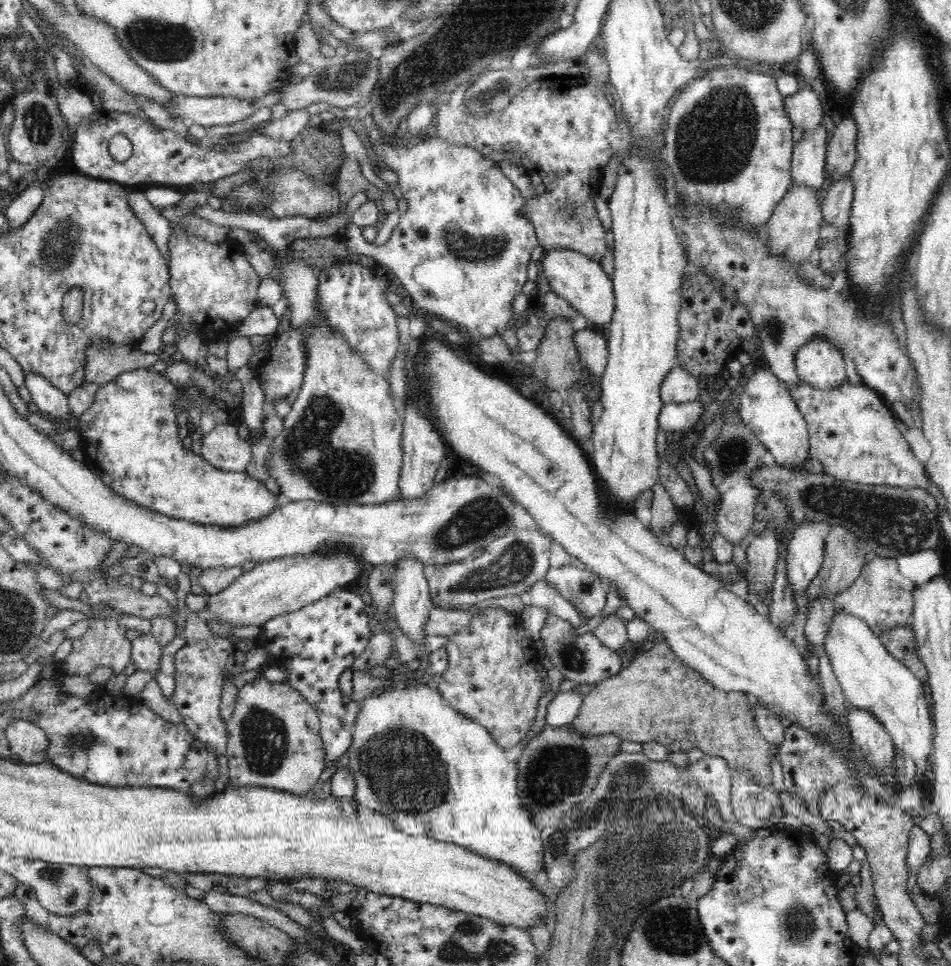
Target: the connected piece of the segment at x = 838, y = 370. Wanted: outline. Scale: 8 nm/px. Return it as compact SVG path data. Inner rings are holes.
M814 339L796 354L796 370L802 383L828 391L843 386L850 367L835 346L826 339Z

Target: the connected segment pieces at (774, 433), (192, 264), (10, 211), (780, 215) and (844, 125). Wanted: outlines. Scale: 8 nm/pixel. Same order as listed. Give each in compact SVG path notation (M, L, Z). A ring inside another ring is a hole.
M758 368L750 378L747 378L748 382L743 385L743 393L740 394L741 407L739 408L739 414L742 420L746 423L749 429L764 445L768 451L775 457L776 463L780 465L786 465L788 467L794 467L794 469L804 469L805 460L810 458L809 456L809 428L804 419L802 411L799 410L795 397L791 394L789 386L769 368Z
M171 227L168 238L170 256L170 291L180 314L178 336L190 334L205 343L232 335L238 326L259 306L258 292L262 278L246 258L243 245L230 237L206 242L185 228Z
M48 182L32 183L26 190L22 191L8 206L6 210L6 227L9 232L18 232L33 212L39 207L43 197L43 188Z
M792 183L785 195L776 203L764 228L770 233L773 252L788 255L791 260L809 259L820 241L820 228L824 224L823 202L816 187L808 183Z
M852 115L846 116L834 130L826 150L826 174L830 184L853 170L857 159L858 125Z

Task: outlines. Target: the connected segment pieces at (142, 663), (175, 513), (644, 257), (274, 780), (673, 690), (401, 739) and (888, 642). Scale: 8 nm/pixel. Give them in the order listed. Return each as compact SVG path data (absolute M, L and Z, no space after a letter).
M152 633L144 634L138 638L138 641L132 642L132 660L136 670L149 672L156 676L162 666L163 648L158 641L152 636Z
M151 368L123 372L102 385L92 406L77 418L77 430L82 440L85 454L83 462L86 466L122 498L168 518L205 527L219 527L225 531L240 529L266 518L283 506L286 499L280 493L276 496L269 492L266 483L256 480L246 470L218 470L205 462L201 454L195 454L191 449L183 447L172 406L176 387L166 380L163 373Z
M643 156L637 158L628 158L624 160L624 165L618 168L618 176L615 184L615 189L608 199L610 211L612 211L612 232L614 234L614 247L613 256L615 261L615 271L611 280L613 281L613 290L615 293L615 312L613 313L613 320L610 324L610 334L607 334L607 347L609 350L607 365L605 366L605 372L601 375L602 382L602 396L600 396L600 403L603 405L602 416L593 422L593 429L589 436L589 453L590 459L593 463L593 468L596 471L596 475L599 476L600 486L610 496L616 504L626 504L627 508L632 509L632 504L640 496L640 494L646 490L649 490L652 485L655 484L655 480L658 479L658 457L656 451L656 434L658 434L658 415L660 414L662 405L664 405L661 398L661 389L664 382L664 378L668 376L668 372L672 368L677 366L677 342L680 337L680 324L679 317L682 305L682 284L683 284L683 271L687 265L686 256L682 251L681 244L678 237L674 232L674 227L670 222L670 211L665 196L663 195L663 188L659 186L659 179L655 178L656 168L655 164L645 160Z
M259 675L246 682L238 692L238 702L230 719L226 720L230 785L234 787L264 787L284 791L296 796L313 792L316 781L325 768L324 747L320 735L318 711L304 696L280 681L270 682Z
M659 634L658 640L649 642L646 651L638 655L628 667L585 693L574 720L566 726L572 733L584 738L614 733L624 741L641 744L658 742L671 752L687 753L697 748L705 755L720 757L728 765L730 773L744 773L759 788L774 786L774 772L770 766L773 761L771 744L760 734L756 720L752 720L752 714L746 710L746 696L736 692L728 694L712 686L694 668L683 663Z
M392 662L385 668L388 684L358 702L352 745L347 752L348 772L355 784L352 800L360 807L396 818L398 829L407 835L446 839L480 855L501 860L523 876L534 878L544 867L542 830L519 796L518 763L506 760L505 749L492 739L483 724L456 711L438 688L418 682L414 671L413 664Z
M911 621L898 623L891 629L879 634L881 643L887 648L892 658L898 659L902 664L906 662L912 652L918 652L916 631Z

